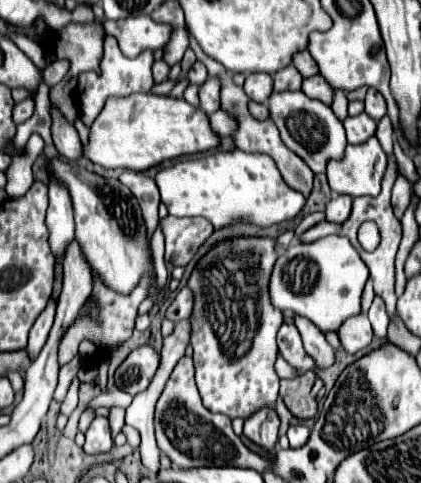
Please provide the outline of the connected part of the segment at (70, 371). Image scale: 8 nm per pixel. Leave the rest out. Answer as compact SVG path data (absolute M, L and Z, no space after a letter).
M77 355L69 365L65 365L61 371L59 371L59 385L57 385L57 389L55 389L55 393L53 393L53 399L55 401L63 401L63 397L65 397L65 393L67 393L67 389L69 389L69 383L71 383L71 379L77 375L77 371L79 371L79 367L77 365L81 365L83 361L81 361L81 355Z

